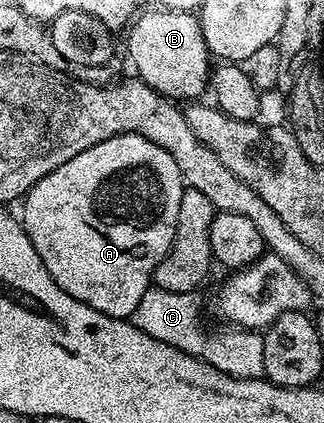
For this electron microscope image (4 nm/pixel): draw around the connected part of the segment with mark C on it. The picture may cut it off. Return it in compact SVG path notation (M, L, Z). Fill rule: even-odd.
M157 287L144 291L140 303L136 303L136 311L129 321L144 335L152 335L152 339L160 339L160 343L168 343L188 355L198 357L204 363L216 367L230 377L240 379L261 378L264 374L264 343L262 333L258 331L232 331L236 333L218 333L209 337L198 326L198 301L194 293L173 293Z

